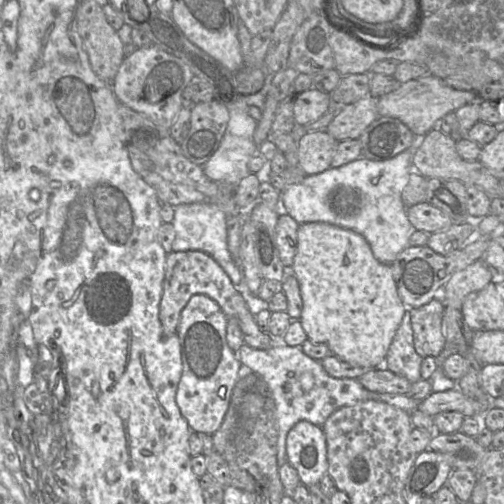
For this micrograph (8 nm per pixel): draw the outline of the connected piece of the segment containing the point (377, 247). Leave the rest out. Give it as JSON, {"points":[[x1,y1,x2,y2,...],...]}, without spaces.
{"points":[[417,138,410,148,391,159,375,161,360,157,341,167,330,167,319,174,307,175,300,183,286,186,281,193,280,209,299,225,324,222,352,230,366,239,379,262,391,264,398,254,409,246,409,238,416,230,408,219,407,208,402,201,402,191,413,170,412,163,416,149]]}

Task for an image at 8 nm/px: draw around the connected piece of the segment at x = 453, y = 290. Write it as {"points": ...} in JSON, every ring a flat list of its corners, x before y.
{"points":[[483,259,455,272,440,293,445,306,462,310,465,298,487,286,496,277]]}

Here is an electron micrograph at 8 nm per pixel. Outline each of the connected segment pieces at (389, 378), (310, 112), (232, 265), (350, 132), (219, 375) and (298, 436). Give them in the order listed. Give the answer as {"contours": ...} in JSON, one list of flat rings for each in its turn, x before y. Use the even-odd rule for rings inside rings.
{"contours":[[[384,366,369,370,358,381,367,390,378,393,407,395,412,387,406,378,396,375]],[[309,89,292,99,294,119,305,126,321,118,332,105,330,94,318,89]],[[213,203,180,204,175,207,171,222,175,229,172,251,199,250,210,255,237,286,242,282,242,271,233,260,227,243,227,224,224,211]],[[368,95,352,104,342,106,326,131,337,141,359,139,365,129,380,116,377,99]],[[195,294,181,312,177,335,181,346,182,374,176,391,176,403,190,429,213,435,228,410,232,391,244,367,227,344,228,317,220,306,204,294]],[[309,421,297,422,286,439,288,462,297,470,307,487,319,484,328,471,326,437,322,427]]]}

